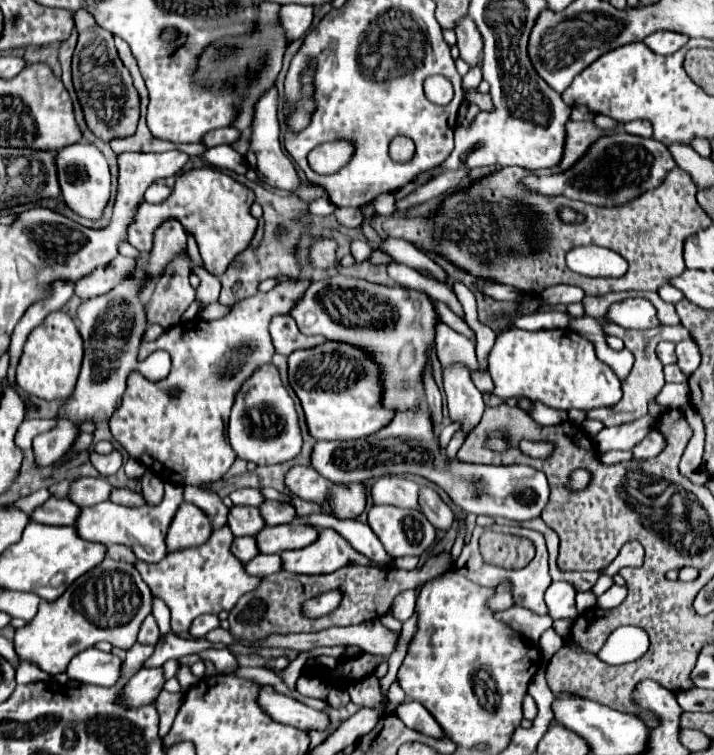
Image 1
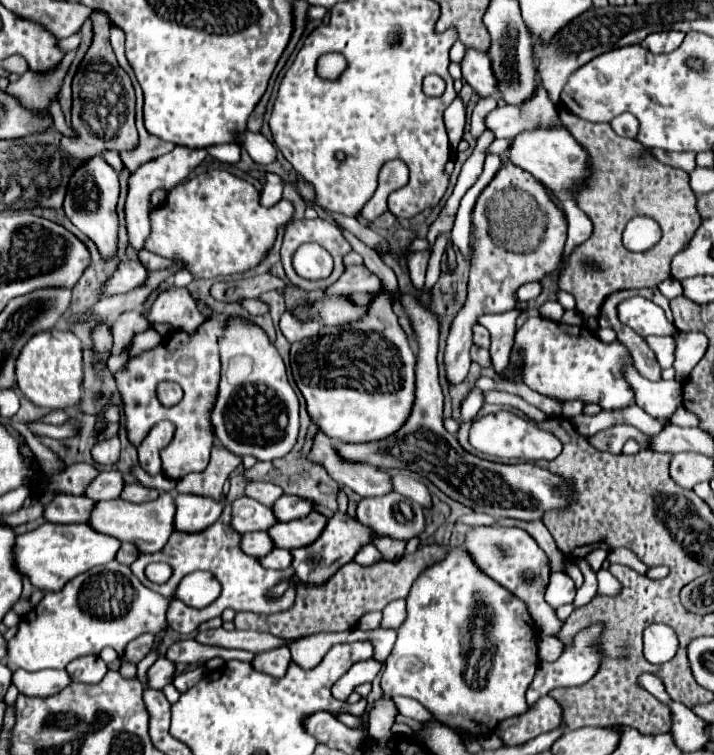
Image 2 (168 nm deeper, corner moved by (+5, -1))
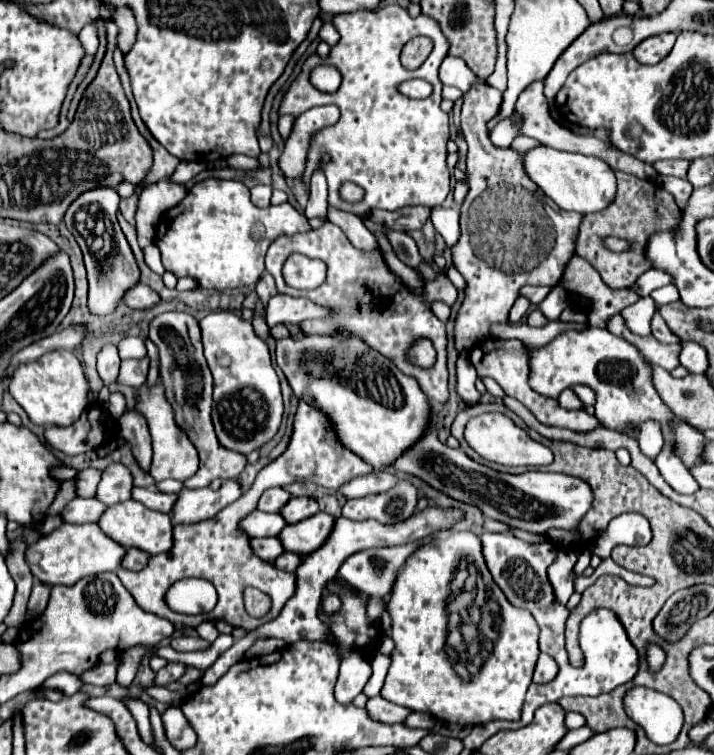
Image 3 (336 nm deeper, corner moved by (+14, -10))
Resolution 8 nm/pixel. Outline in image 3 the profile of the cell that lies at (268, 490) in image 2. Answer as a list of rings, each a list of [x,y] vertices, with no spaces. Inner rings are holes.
[[[274,487],[274,489],[268,489],[262,493],[262,497],[258,501],[258,509],[268,511],[268,513],[278,513],[280,507],[286,505],[288,499],[290,499],[290,493],[286,493],[280,487]]]

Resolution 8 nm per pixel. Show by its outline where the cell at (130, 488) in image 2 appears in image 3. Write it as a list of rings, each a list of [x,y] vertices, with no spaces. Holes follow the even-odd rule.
[[[134,487],[132,489],[132,499],[140,501],[148,509],[154,509],[154,511],[160,511],[160,513],[170,513],[172,505],[176,501],[176,495],[166,495],[166,493],[158,493],[158,491],[152,491],[152,489]]]

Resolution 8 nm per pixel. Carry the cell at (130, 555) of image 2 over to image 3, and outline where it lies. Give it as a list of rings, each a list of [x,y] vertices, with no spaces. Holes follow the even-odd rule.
[[[128,549],[124,555],[124,561],[122,561],[122,567],[128,571],[140,571],[140,569],[144,569],[146,561],[148,561],[148,553],[144,553],[140,549]]]

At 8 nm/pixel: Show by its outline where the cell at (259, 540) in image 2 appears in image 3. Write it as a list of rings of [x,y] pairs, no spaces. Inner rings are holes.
[[[264,537],[264,539],[250,539],[250,547],[254,551],[256,557],[264,559],[264,561],[274,561],[284,549],[278,541],[278,537]]]

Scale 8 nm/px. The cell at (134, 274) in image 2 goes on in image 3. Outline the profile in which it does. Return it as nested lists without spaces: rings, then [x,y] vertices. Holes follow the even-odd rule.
[[[136,283],[132,289],[128,289],[128,293],[124,293],[124,303],[132,309],[148,309],[158,301],[160,301],[158,293],[144,283]]]

